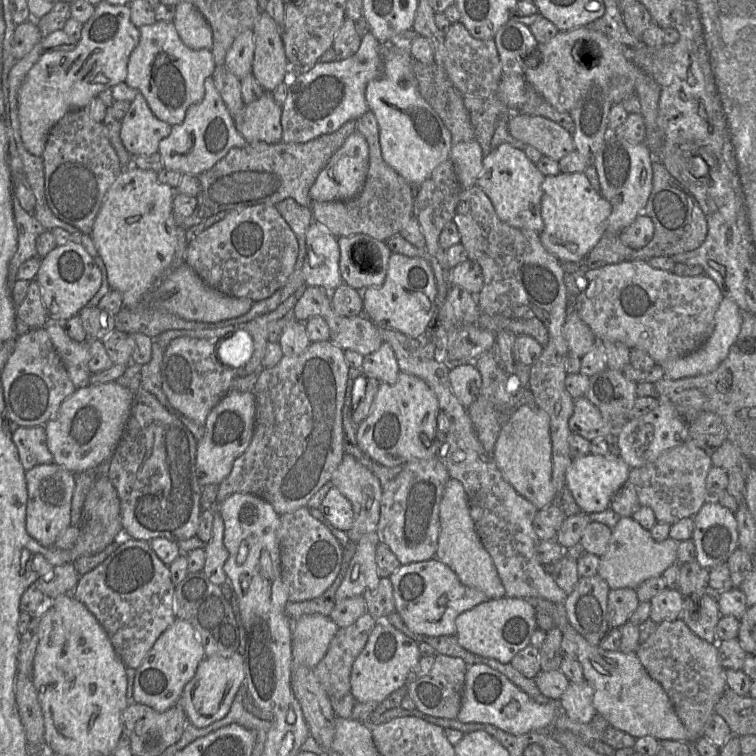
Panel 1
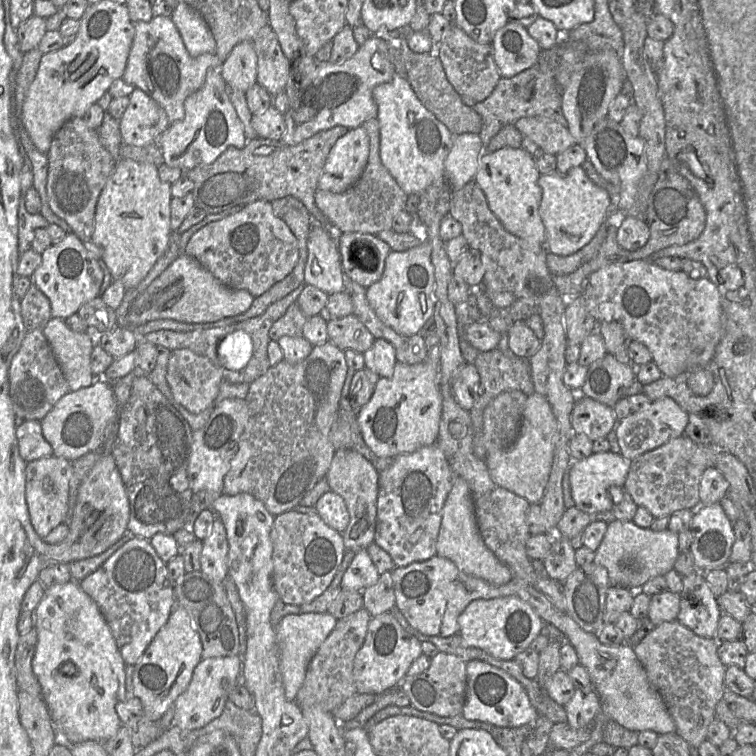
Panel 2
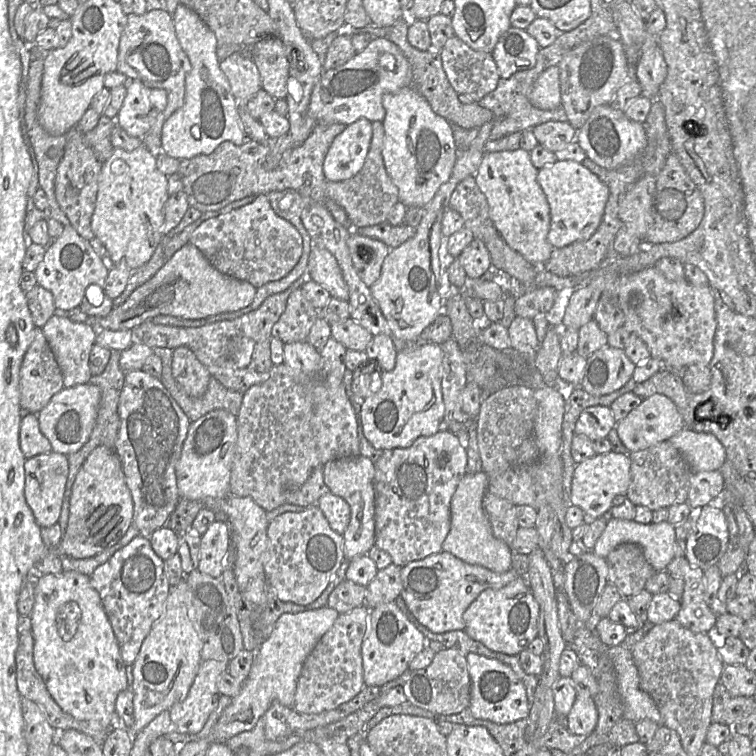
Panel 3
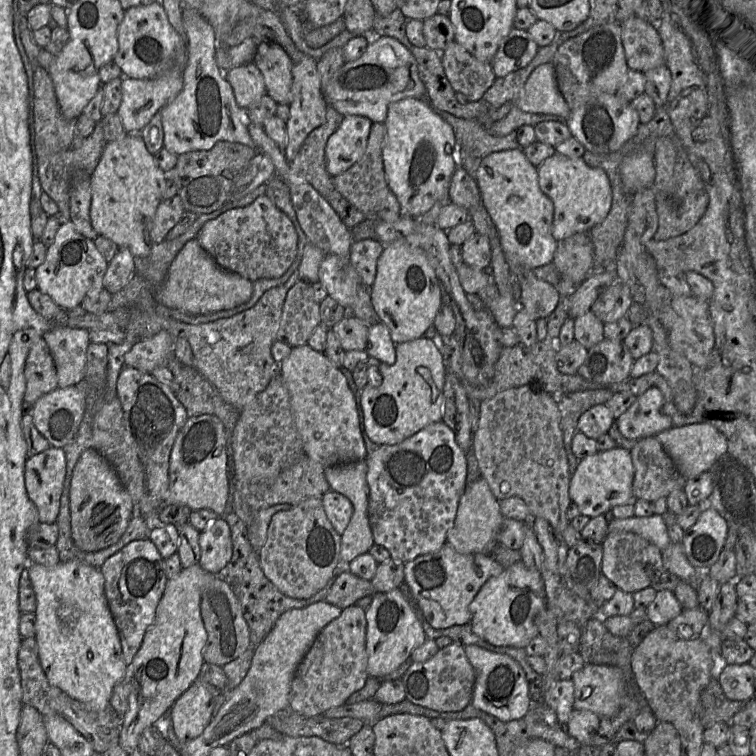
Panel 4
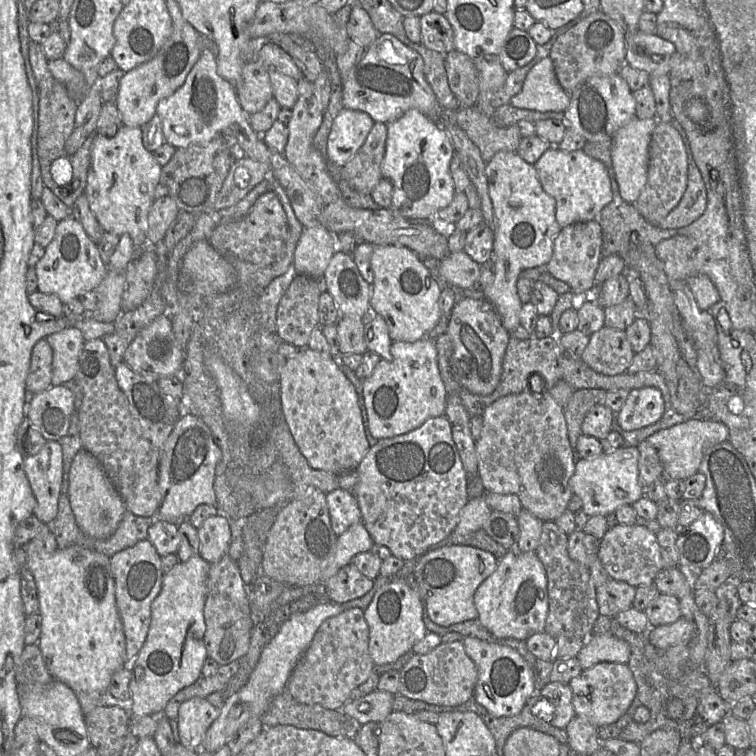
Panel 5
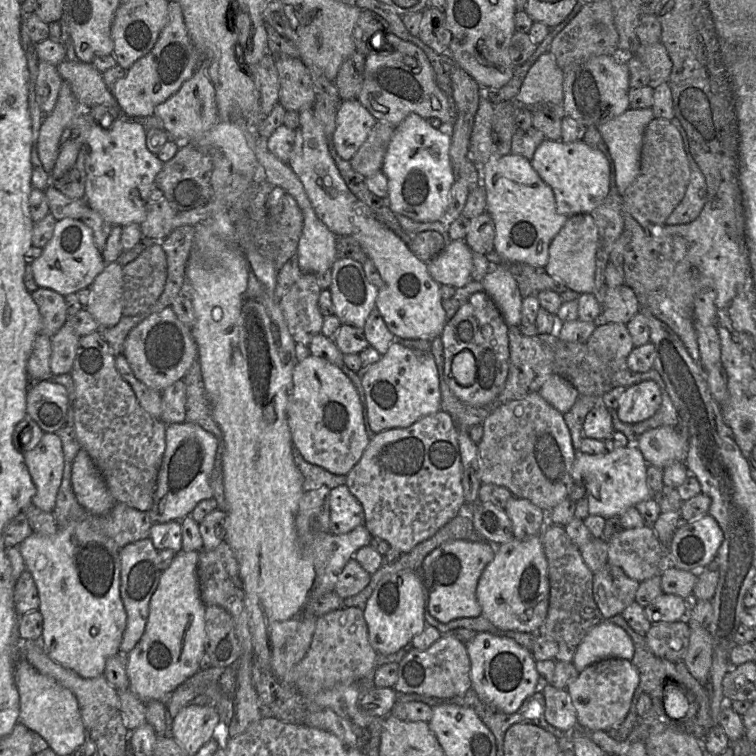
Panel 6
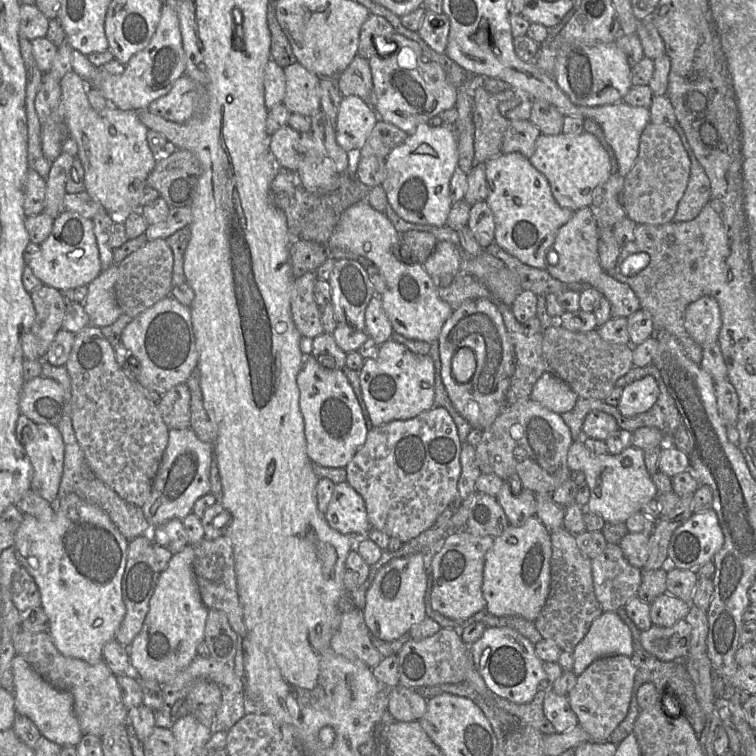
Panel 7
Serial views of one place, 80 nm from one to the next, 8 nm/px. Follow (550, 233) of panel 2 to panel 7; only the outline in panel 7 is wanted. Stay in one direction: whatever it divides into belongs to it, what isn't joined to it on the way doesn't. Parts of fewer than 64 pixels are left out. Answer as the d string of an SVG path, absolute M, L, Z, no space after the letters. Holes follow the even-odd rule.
M585 130L577 135L563 132L558 135L541 133L529 160L547 178L557 203L573 211L590 206L596 187L611 175L609 154L599 139Z

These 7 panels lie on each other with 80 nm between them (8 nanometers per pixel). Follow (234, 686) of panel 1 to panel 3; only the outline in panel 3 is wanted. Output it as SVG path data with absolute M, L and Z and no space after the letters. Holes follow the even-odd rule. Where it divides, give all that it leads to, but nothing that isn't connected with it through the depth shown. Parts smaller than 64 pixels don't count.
M219 660L201 662L187 697L183 701L174 704L170 709L170 718L173 722L172 730L187 734L197 734L203 729L210 715L217 708L219 698L222 695L217 688L217 680L223 672L227 672L228 663Z

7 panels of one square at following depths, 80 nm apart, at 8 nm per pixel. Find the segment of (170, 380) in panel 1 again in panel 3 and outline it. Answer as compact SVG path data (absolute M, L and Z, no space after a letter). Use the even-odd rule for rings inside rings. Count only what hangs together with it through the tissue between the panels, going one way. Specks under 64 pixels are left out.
M185 346L173 350L172 374L185 393L191 397L202 396L211 379L206 367Z

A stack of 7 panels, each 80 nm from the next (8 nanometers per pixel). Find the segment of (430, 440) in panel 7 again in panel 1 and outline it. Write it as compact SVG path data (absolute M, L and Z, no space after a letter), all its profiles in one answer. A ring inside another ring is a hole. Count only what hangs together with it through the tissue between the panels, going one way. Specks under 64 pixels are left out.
M438 457L415 460L403 465L398 475L384 488L377 534L402 565L432 559L440 533L439 511L450 475Z

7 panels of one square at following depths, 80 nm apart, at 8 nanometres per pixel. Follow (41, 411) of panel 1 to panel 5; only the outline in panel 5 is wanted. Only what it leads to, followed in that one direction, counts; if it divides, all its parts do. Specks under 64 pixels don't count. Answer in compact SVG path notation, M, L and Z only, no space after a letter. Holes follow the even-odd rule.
M46 338L33 346L26 376L26 390L29 395L52 386L52 358L53 351Z

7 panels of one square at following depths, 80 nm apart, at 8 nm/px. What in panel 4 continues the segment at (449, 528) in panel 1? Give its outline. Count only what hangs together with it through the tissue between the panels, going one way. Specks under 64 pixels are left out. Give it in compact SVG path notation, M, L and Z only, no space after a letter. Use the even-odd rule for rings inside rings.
M480 477L477 481L467 484L458 503L454 525L448 531L446 544L461 554L490 555L497 543L497 532L503 515L499 501L493 496L487 481Z

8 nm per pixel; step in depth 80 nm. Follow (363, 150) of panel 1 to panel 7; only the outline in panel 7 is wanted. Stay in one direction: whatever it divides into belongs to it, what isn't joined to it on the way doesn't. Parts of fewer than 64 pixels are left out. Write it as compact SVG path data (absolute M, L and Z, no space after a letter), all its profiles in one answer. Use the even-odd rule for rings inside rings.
M358 96L342 98L335 124L336 141L347 153L360 150L379 121L375 110Z

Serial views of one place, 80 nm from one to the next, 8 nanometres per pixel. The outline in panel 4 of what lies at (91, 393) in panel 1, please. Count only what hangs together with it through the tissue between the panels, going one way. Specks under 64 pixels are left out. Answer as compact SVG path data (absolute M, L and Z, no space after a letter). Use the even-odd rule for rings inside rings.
M76 386L57 387L41 396L32 406L27 406L38 431L48 440L51 446L63 448L76 437L86 408L84 392Z

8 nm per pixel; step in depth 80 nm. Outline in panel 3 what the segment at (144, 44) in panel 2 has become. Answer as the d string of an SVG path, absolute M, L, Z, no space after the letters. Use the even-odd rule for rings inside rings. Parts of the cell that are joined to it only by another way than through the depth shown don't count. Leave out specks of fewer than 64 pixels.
M157 9L143 15L127 16L118 48L117 71L129 80L137 80L149 88L166 91L167 106L163 112L166 121L184 103L186 76L191 63L177 38L172 14Z

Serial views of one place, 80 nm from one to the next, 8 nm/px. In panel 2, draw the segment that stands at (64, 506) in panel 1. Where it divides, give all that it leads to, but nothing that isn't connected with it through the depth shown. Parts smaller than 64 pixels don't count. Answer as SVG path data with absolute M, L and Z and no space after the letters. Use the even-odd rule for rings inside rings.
M52 455L28 462L25 472L25 496L30 522L38 536L43 539L53 529L65 522L70 479L73 474L72 462Z

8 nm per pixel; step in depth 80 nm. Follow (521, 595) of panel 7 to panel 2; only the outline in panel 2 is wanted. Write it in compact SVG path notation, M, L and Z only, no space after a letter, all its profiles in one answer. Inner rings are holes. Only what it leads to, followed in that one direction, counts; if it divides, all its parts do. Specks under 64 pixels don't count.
M516 596L476 599L458 617L459 635L467 647L479 648L500 660L513 660L543 631L543 620L525 601Z

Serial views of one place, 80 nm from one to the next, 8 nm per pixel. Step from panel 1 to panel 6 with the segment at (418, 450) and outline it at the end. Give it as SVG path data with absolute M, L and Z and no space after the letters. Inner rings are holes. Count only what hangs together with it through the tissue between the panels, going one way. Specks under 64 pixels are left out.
M394 340L380 360L361 371L369 424L374 433L407 428L427 415L441 410L439 374L433 354L412 350Z

